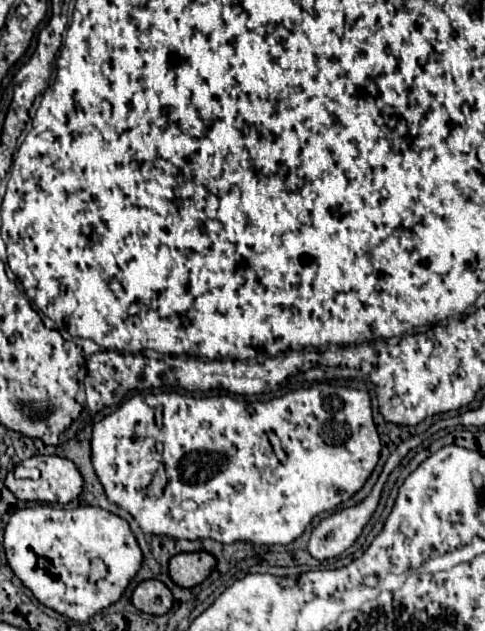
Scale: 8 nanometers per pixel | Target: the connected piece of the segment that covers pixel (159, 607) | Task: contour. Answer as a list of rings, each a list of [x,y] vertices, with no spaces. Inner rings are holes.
[[[148,579],[134,589],[132,603],[148,615],[164,615],[174,605],[174,597],[162,581]]]

